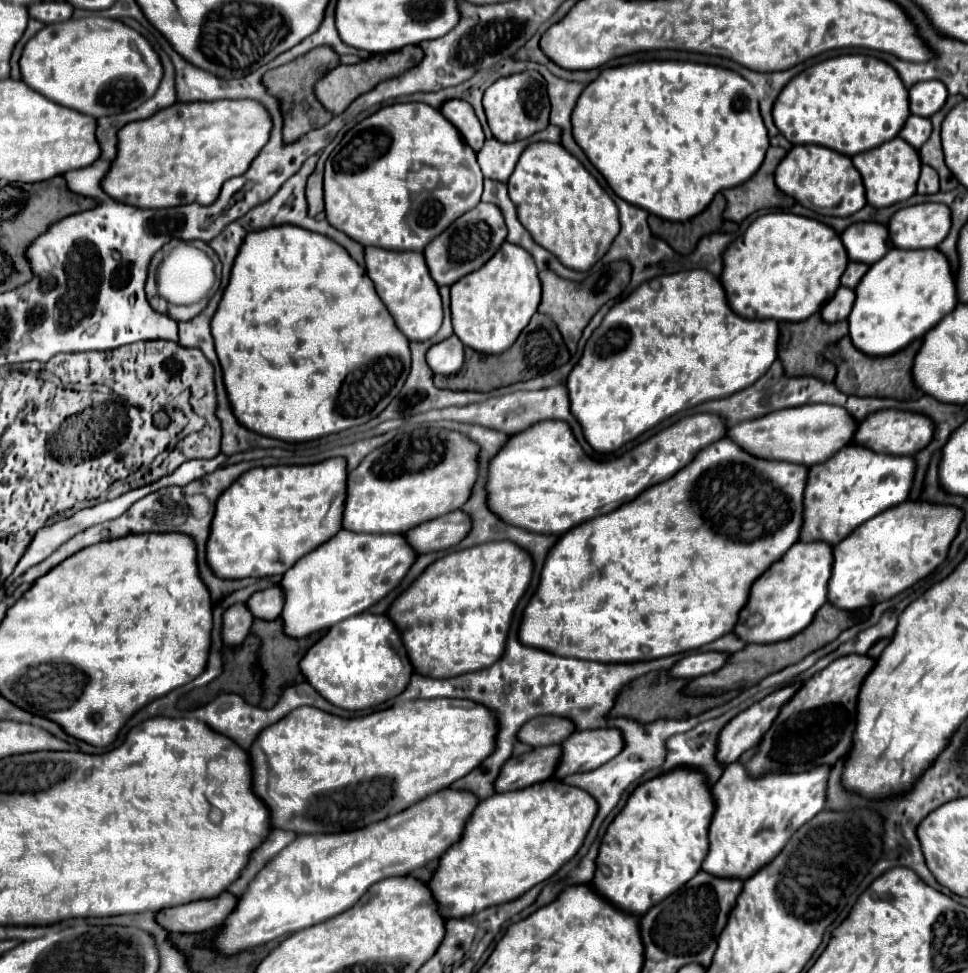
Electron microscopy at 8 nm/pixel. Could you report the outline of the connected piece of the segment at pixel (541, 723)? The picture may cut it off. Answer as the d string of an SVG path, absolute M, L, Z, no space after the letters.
M546 715L530 719L518 733L518 739L522 743L528 743L532 747L544 747L544 745L558 745L566 737L574 733L574 723L566 721L566 717Z

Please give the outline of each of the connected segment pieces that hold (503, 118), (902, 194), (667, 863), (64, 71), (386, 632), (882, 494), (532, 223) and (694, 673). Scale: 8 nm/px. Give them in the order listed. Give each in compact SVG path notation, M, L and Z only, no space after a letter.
M524 71L524 73L498 79L486 89L482 103L484 103L484 111L486 111L486 119L492 135L502 143L528 139L530 135L548 127L550 103L546 95L546 81L536 71Z
M894 137L866 153L854 155L852 163L862 175L862 181L866 187L866 201L872 207L890 207L894 203L906 201L916 193L916 181L920 175L920 157L918 157L918 151L906 145L906 141L902 141L900 137Z
M678 767L660 777L654 777L630 795L622 813L610 823L600 853L596 859L596 873L592 879L592 889L612 903L616 909L628 915L644 915L652 905L658 905L670 893L678 891L686 881L690 881L698 871L708 853L708 825L714 813L714 801L710 795L710 787L702 773Z
M82 17L40 29L20 57L22 81L44 97L92 117L132 111L148 101L162 79L162 63L150 43L116 19Z
M374 613L354 615L330 627L328 633L308 649L300 669L324 699L348 711L376 707L400 695L414 673L394 623L386 615Z
M846 445L828 461L810 467L804 491L804 525L800 541L840 543L864 521L906 501L914 473L914 457L882 457L882 453L870 453L870 449Z
M532 143L514 173L508 179L510 199L518 209L518 219L532 239L558 257L558 261L574 271L588 271L610 249L618 235L618 207L598 181L582 167L582 163L566 153L560 143Z
M706 651L706 653L694 653L684 657L680 663L672 667L674 677L700 677L718 671L722 665L726 665L730 653L726 651Z

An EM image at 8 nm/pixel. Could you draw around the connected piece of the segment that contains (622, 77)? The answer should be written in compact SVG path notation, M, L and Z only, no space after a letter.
M648 61L604 69L596 81L586 85L574 107L572 135L620 199L668 221L696 217L718 191L750 179L770 147L758 111L758 95L746 79L722 67L684 61Z

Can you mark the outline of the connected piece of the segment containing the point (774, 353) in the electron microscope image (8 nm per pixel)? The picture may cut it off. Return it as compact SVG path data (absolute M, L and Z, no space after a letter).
M692 269L692 271L680 271L680 273L672 273L672 275L662 275L662 277L656 277L652 281L654 283L650 283L650 281L642 283L632 295L628 295L624 301L620 301L618 305L614 305L608 311L608 315L604 317L602 325L588 339L588 343L584 347L584 353L582 353L582 359L578 361L578 365L572 369L572 373L568 377L570 409L576 415L576 419L580 421L586 441L592 445L594 451L600 451L600 453L616 451L624 443L628 443L628 441L636 439L638 435L642 435L646 429L654 427L658 421L662 421L662 419L666 419L666 417L670 417L670 415L674 415L678 411L690 409L694 405L710 401L710 399L728 397L728 395L744 389L746 385L752 385L754 381L758 381L758 377L762 377L770 369L770 365L778 357L778 323L774 319L770 319L770 321L750 321L750 319L738 317L730 309L730 305L726 301L724 287L720 285L720 281L712 273L708 273L704 269Z

